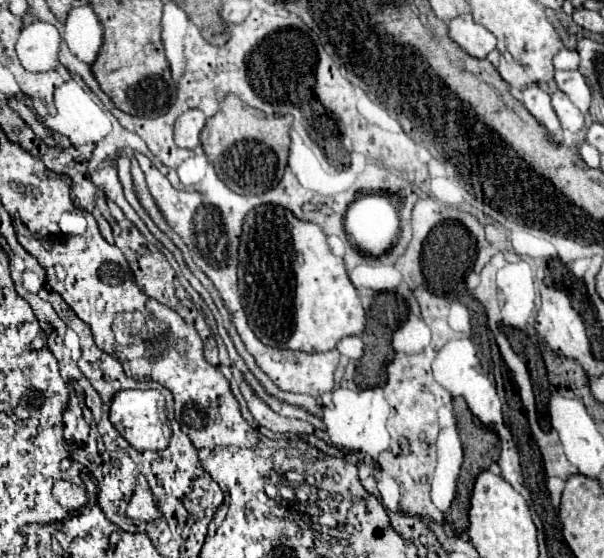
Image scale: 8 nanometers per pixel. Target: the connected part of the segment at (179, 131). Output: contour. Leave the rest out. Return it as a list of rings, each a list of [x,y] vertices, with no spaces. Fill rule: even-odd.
[[[190,108],[182,112],[174,122],[174,142],[180,148],[196,148],[200,144],[200,132],[206,124],[204,112]]]

